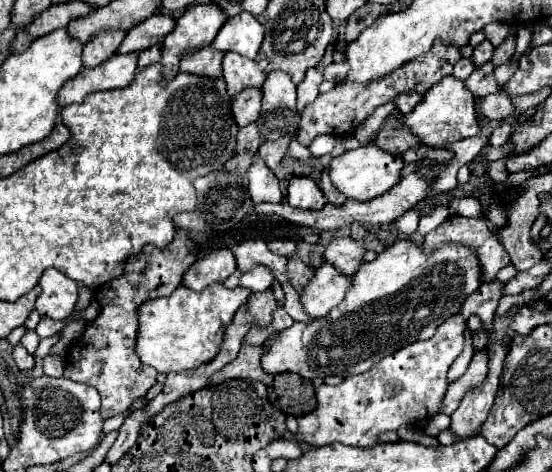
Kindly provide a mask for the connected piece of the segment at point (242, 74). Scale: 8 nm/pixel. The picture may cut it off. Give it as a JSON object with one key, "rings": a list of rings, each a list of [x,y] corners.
{"rings":[[[226,52],[222,60],[222,72],[228,84],[228,96],[234,96],[246,88],[262,88],[268,76],[264,60],[250,60],[236,52]]]}

